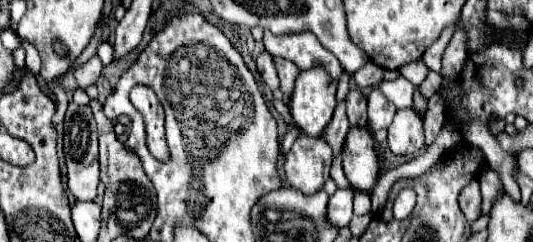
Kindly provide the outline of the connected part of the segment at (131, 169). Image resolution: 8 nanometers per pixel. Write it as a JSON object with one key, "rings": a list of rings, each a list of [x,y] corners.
{"rings":[[[92,99],[90,109],[94,113],[94,119],[98,123],[98,139],[100,139],[100,171],[102,181],[106,183],[106,195],[104,195],[104,209],[110,207],[112,195],[118,191],[120,183],[134,183],[144,189],[152,189],[152,183],[148,181],[142,161],[138,155],[134,155],[130,149],[124,147],[124,143],[114,133],[114,123],[108,121],[102,113],[102,105]]]}

